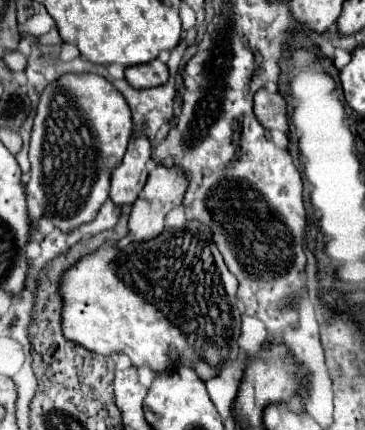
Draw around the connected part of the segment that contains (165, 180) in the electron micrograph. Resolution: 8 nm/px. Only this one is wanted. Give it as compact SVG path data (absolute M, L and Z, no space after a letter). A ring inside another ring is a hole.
M158 163L156 169L150 171L142 193L132 203L130 221L128 221L130 239L132 241L146 241L150 237L160 235L162 229L164 229L164 217L168 215L168 211L172 211L176 205L182 203L182 197L184 197L186 189L188 189L188 177L186 177L186 173L180 167L176 167L176 165L166 167L166 165Z

